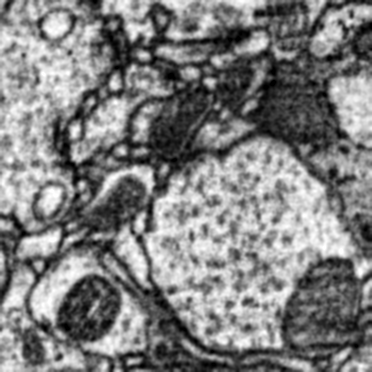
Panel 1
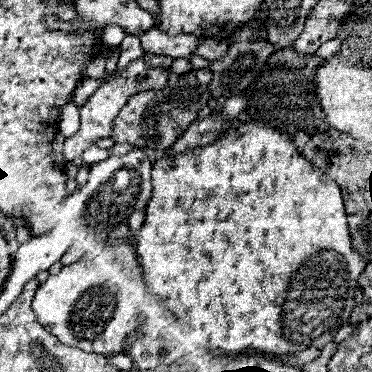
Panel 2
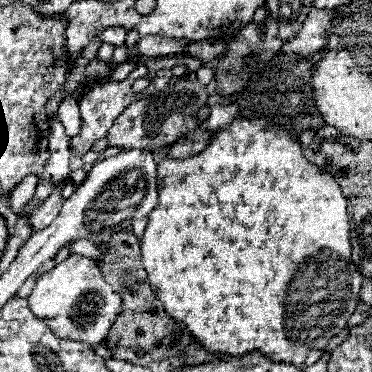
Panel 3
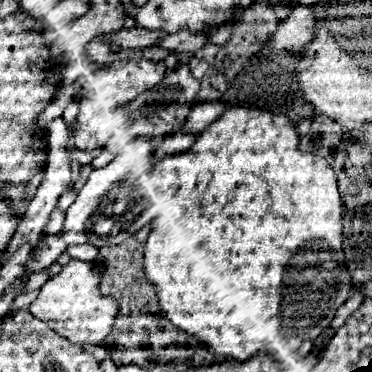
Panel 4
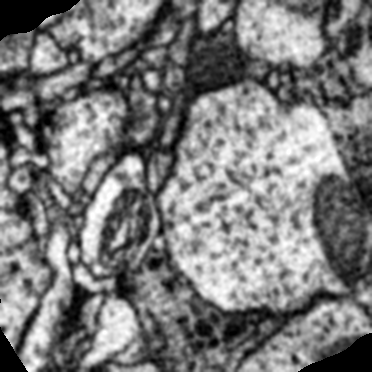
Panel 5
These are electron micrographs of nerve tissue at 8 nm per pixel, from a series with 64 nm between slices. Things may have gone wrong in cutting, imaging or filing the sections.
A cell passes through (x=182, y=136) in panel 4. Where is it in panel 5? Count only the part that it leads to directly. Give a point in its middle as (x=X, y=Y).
(x=159, y=163)

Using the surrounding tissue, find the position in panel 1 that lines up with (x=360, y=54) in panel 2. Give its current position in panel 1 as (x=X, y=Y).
(x=364, y=58)

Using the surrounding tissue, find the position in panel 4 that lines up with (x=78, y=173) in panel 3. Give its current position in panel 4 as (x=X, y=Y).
(x=82, y=179)

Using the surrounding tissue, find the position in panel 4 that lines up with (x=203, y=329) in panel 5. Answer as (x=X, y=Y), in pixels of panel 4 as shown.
(x=146, y=329)

